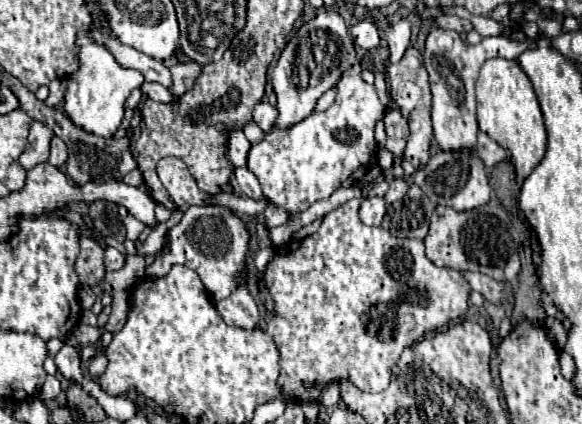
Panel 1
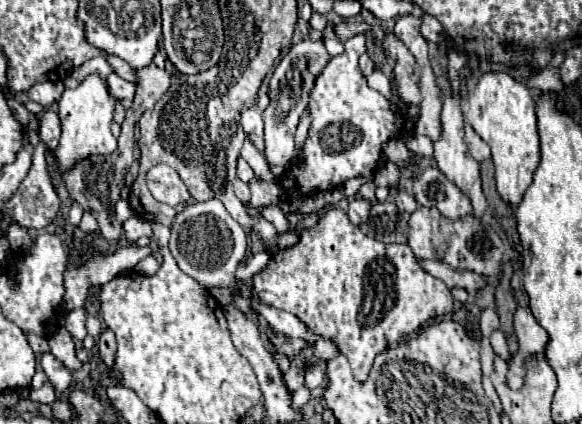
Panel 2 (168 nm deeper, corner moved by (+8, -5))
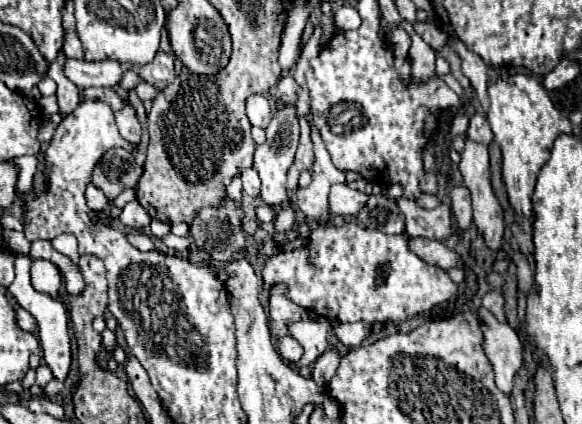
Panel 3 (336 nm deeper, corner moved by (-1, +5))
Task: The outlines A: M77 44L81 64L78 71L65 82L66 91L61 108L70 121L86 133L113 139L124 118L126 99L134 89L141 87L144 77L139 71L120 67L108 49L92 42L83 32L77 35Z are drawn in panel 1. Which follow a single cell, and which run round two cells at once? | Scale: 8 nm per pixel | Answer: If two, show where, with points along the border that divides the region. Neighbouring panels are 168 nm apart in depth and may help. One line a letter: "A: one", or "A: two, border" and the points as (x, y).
A: one

